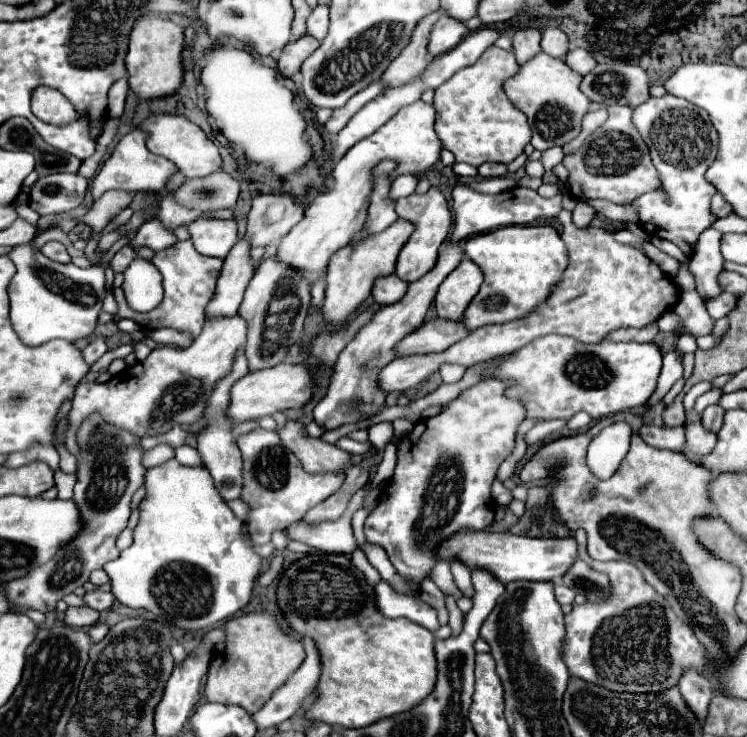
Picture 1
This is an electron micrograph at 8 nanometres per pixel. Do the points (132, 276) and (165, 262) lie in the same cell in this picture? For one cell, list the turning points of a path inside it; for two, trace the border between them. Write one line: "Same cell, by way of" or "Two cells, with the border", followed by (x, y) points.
Two cells, with the border (135, 311), (141, 313), (150, 312), (163, 300), (163, 279), (161, 279), (160, 271), (150, 260)

